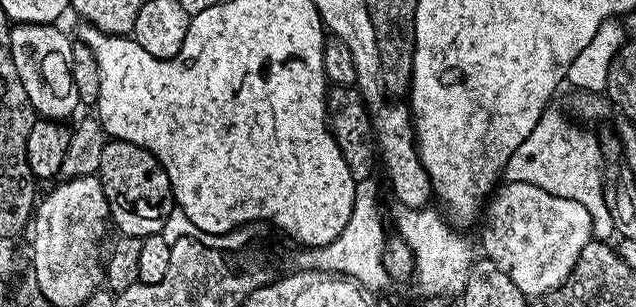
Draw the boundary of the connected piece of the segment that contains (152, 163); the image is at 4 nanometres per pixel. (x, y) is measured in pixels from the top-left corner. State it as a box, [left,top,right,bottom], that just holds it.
[96,140,175,238]

